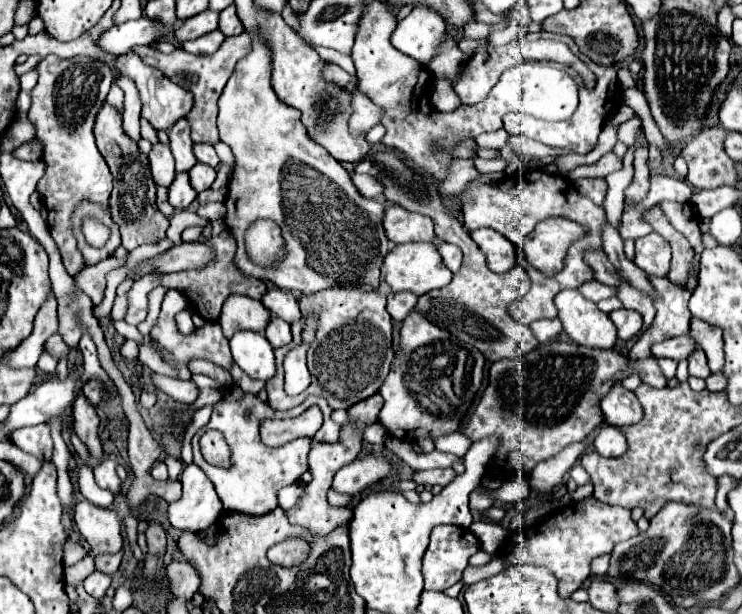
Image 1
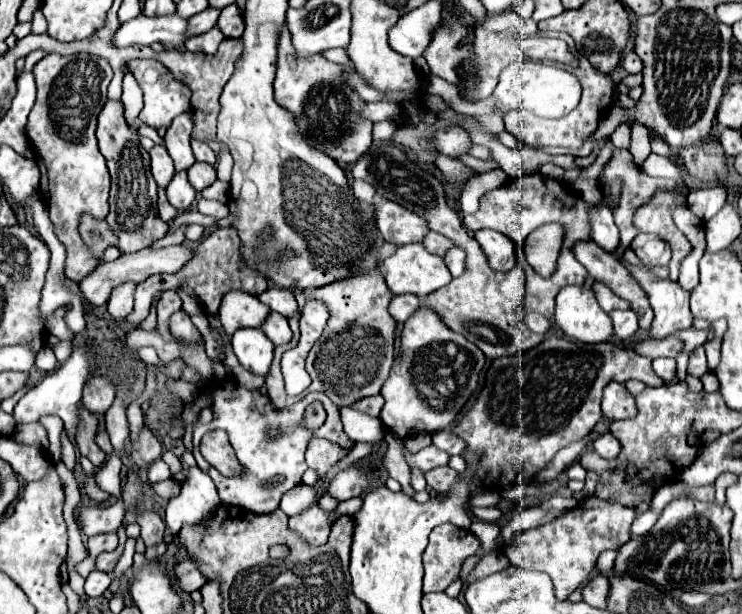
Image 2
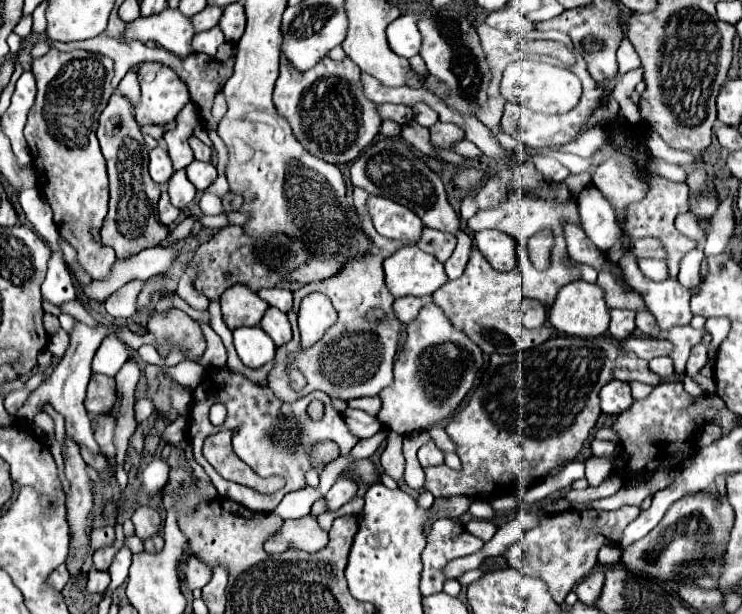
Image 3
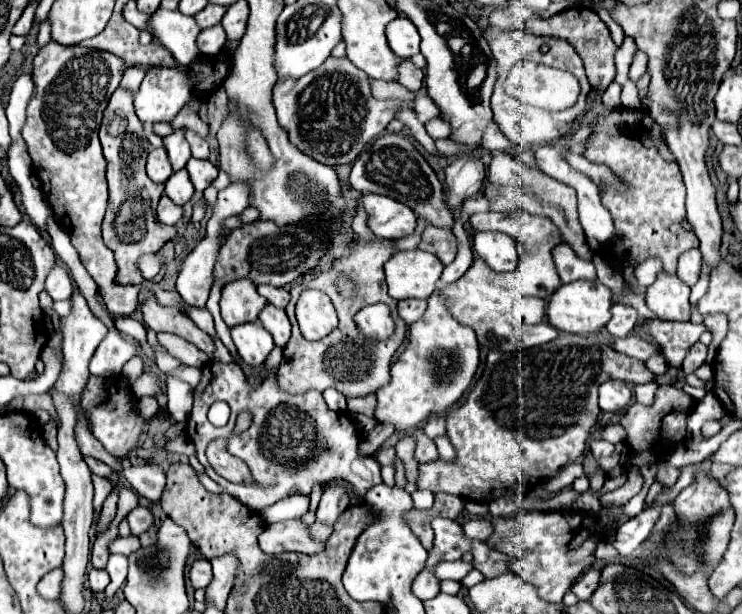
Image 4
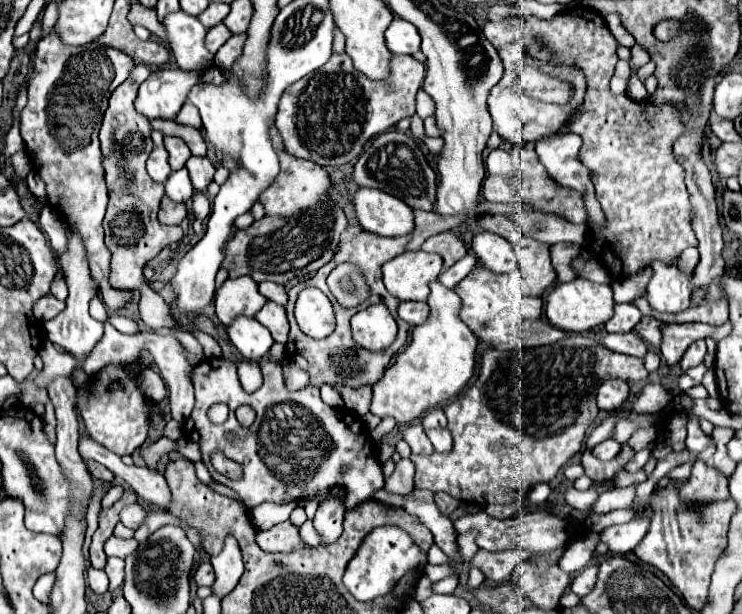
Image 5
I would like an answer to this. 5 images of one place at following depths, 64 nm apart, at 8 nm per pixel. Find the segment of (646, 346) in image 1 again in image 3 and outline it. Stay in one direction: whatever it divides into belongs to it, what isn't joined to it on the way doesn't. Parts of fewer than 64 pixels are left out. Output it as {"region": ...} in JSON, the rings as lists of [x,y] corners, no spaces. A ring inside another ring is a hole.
{"region":[[[622,260],[618,262],[624,280],[640,292],[648,310],[654,314],[656,324],[664,330],[674,326],[686,326],[692,320],[690,312],[690,296],[692,292],[678,284],[678,280],[666,278],[664,282],[652,282],[642,276],[636,260]]]}

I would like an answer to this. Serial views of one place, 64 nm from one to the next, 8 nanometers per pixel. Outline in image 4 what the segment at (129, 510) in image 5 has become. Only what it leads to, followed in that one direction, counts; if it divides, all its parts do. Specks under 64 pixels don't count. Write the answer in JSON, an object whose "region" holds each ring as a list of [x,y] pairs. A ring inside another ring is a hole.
{"region":[[[136,506],[128,516],[126,520],[130,522],[130,528],[132,528],[132,534],[134,536],[140,536],[144,534],[146,530],[150,530],[154,526],[154,514],[150,512],[150,508],[144,508],[144,506]]]}

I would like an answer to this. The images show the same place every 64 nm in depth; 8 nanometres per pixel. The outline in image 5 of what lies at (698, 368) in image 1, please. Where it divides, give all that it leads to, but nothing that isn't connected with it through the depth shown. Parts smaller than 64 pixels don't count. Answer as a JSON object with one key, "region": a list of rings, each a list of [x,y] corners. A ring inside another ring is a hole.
{"region":[[[696,340],[696,342],[686,350],[684,358],[680,360],[680,368],[686,372],[686,370],[702,364],[704,356],[706,356],[706,344],[704,344],[704,340]]]}

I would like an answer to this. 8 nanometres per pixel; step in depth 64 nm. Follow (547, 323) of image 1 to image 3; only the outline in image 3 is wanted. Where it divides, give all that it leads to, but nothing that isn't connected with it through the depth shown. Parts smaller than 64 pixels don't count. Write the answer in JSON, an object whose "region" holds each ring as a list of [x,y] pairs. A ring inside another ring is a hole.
{"region":[[[524,298],[520,308],[522,308],[526,328],[542,328],[546,324],[546,308],[540,302]]]}

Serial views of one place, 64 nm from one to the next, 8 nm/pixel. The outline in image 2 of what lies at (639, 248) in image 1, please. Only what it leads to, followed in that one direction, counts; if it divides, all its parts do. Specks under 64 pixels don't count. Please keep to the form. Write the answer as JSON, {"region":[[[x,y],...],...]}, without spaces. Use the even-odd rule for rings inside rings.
{"region":[[[638,234],[632,240],[632,250],[640,258],[640,262],[648,268],[667,266],[671,259],[669,244],[660,240],[660,236],[656,236],[656,234]]]}

